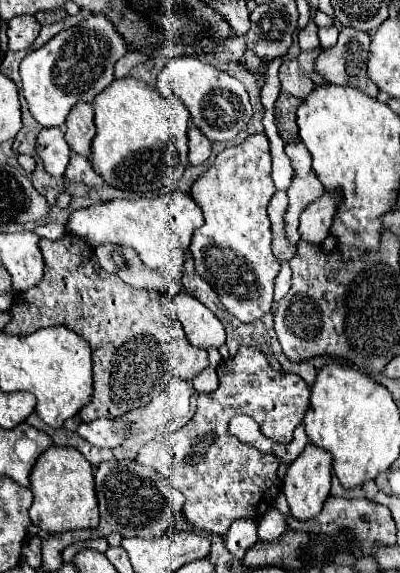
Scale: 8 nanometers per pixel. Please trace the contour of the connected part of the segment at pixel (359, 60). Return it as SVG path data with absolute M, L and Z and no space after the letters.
M344 28L338 42L318 56L316 70L328 84L348 84L376 98L378 88L366 74L368 58L370 36L354 28Z

